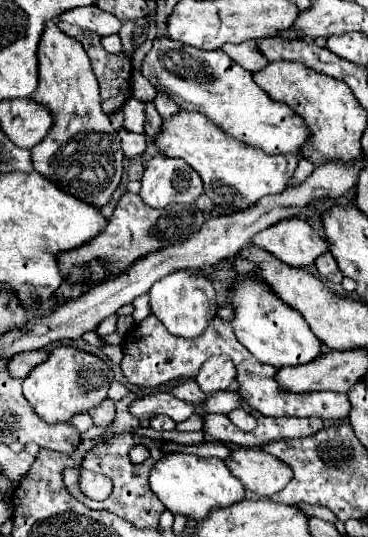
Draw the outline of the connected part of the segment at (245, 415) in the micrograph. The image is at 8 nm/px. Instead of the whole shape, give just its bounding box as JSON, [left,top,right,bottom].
[227,408,257,432]

